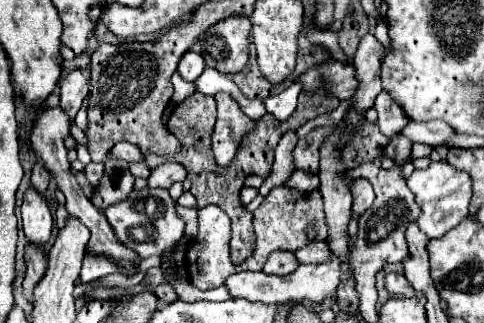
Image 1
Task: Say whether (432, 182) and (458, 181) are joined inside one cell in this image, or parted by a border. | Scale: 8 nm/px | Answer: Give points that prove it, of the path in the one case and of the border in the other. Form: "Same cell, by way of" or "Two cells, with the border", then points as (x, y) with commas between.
Same cell, by way of (435, 189)

